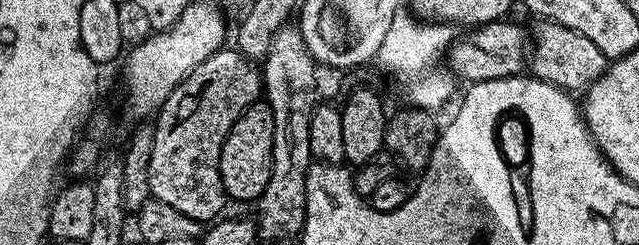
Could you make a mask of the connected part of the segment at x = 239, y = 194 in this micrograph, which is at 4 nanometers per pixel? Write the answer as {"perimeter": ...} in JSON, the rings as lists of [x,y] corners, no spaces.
{"perimeter":[[[265,101],[255,102],[234,121],[234,127],[228,132],[220,152],[220,176],[227,199],[253,203],[261,196],[272,168],[273,139],[274,117],[272,108]]]}

